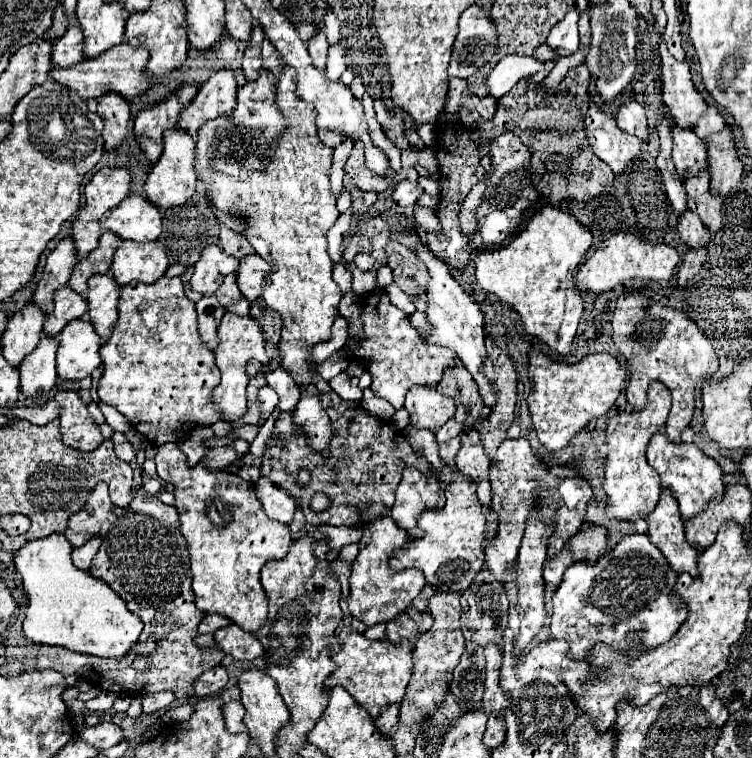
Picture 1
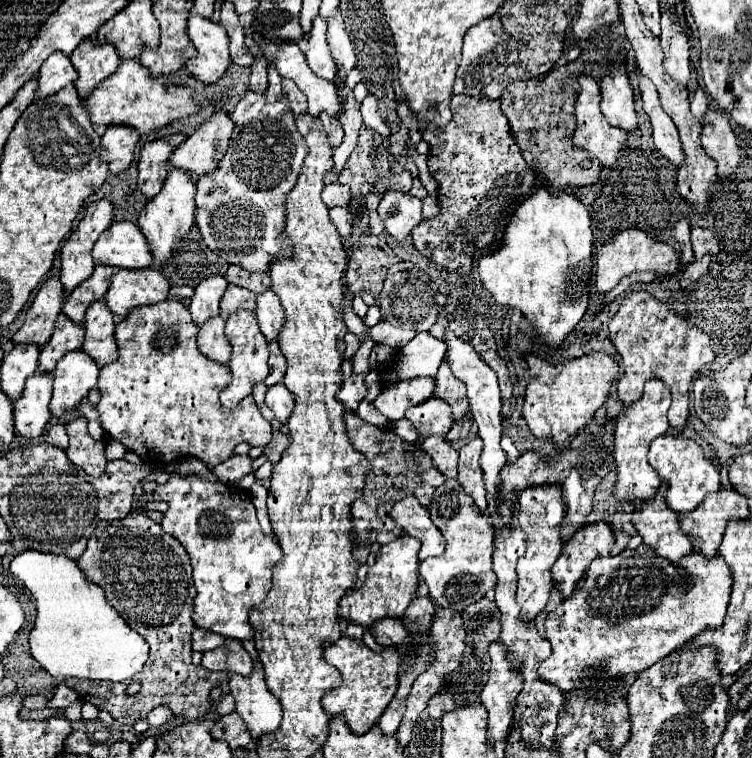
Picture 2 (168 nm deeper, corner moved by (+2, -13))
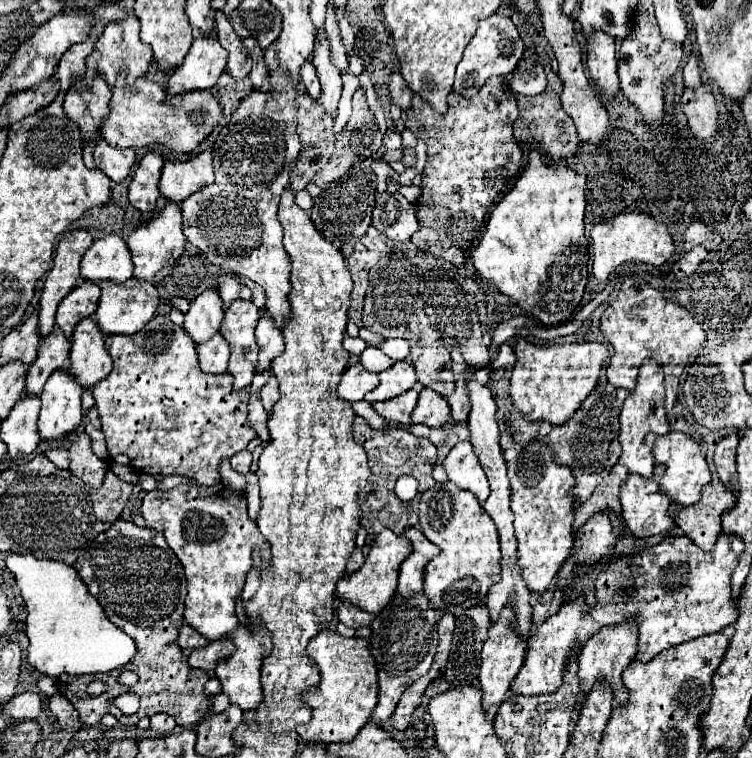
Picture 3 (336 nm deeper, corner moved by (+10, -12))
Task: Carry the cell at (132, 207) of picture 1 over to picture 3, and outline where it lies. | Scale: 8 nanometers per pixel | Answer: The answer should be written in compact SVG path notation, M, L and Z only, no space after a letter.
M107 234L91 244L81 260L81 278L125 282L133 276L133 262L125 240L117 234Z

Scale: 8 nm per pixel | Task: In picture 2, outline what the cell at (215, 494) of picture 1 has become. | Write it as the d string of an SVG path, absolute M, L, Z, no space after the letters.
M171 475L165 485L157 485L153 499L169 503L161 527L189 553L197 589L195 625L227 639L251 639L249 611L273 587L273 567L281 561L283 553L279 543L261 531L249 495L233 489L221 491L221 483L209 483L199 477Z

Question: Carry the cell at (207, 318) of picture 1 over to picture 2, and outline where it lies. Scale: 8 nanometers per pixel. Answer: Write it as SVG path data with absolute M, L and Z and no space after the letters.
M215 317L215 319L209 319L201 329L199 329L199 335L197 335L197 343L199 343L199 349L205 357L217 361L217 363L229 363L231 359L231 345L223 333L225 329L225 319L223 317Z

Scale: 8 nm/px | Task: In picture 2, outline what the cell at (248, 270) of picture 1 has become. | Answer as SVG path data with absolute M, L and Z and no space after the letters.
M273 291L257 295L257 317L261 333L267 337L267 341L277 341L279 331L285 323L285 311L279 303L279 297Z

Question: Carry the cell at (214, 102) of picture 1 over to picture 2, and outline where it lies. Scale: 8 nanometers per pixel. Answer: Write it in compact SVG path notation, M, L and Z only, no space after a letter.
M217 111L205 125L197 127L195 133L189 135L187 141L173 151L169 157L169 167L187 171L193 181L215 173L227 151L231 131L231 117L223 111Z

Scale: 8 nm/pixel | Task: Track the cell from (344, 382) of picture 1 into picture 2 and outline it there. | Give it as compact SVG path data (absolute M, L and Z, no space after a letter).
M349 375L343 381L341 391L337 393L337 399L351 411L357 409L357 405L367 397L367 385L365 375Z

